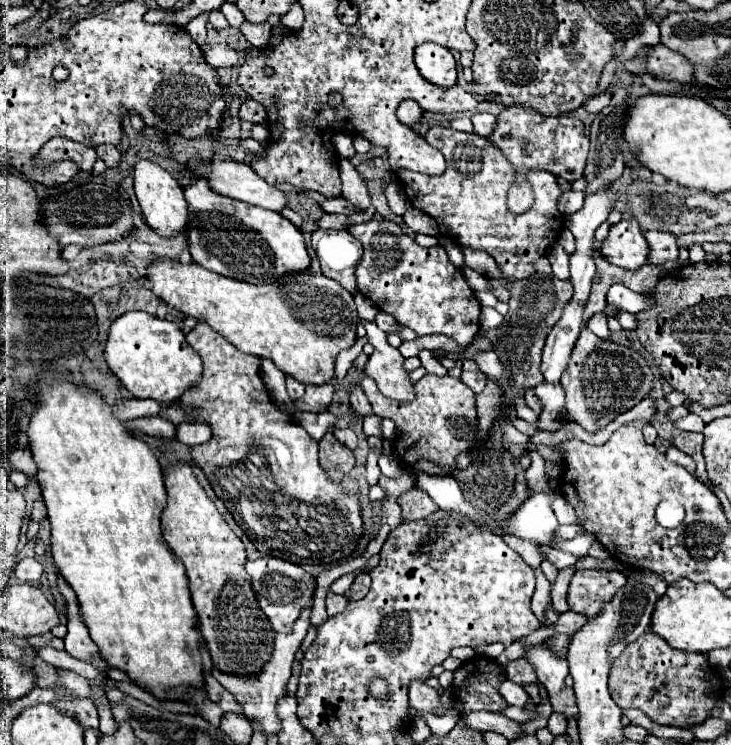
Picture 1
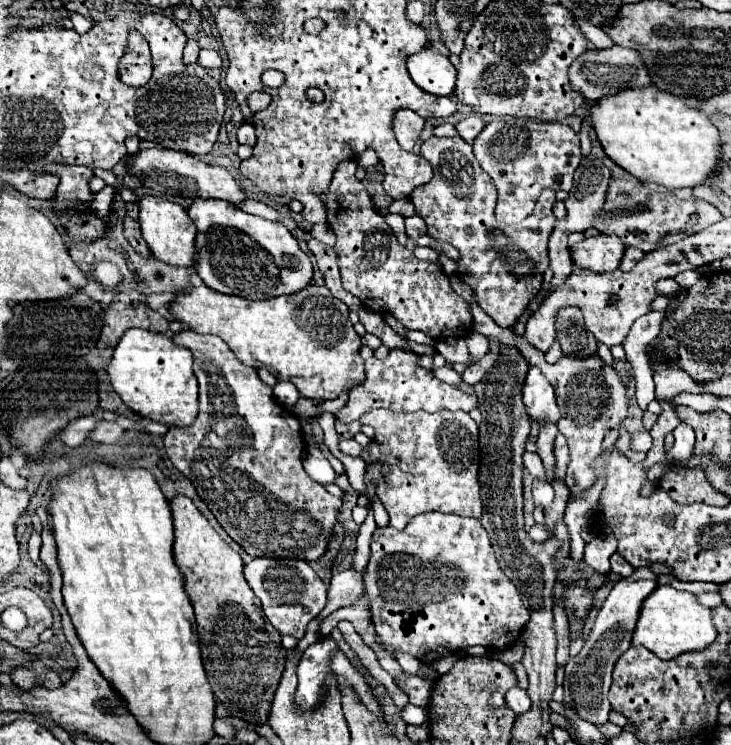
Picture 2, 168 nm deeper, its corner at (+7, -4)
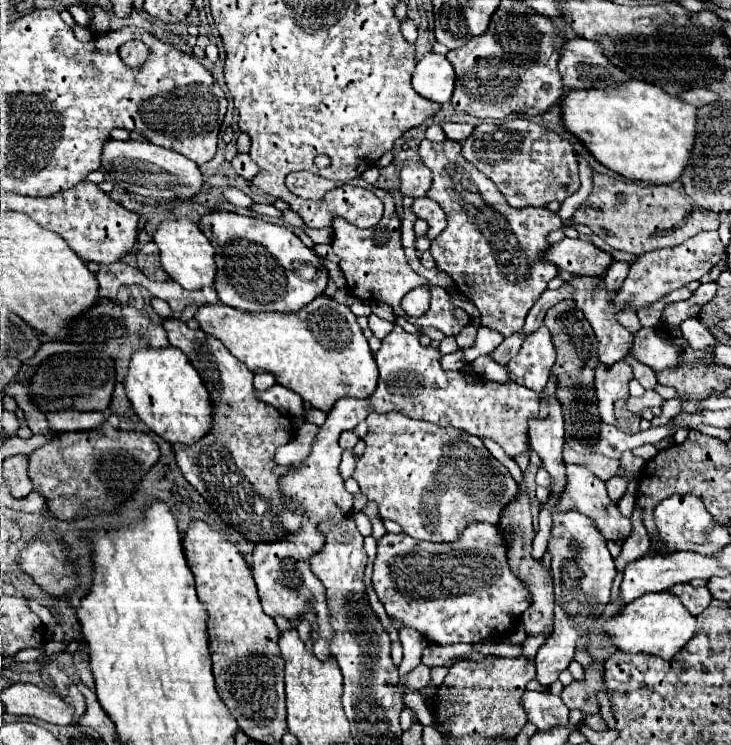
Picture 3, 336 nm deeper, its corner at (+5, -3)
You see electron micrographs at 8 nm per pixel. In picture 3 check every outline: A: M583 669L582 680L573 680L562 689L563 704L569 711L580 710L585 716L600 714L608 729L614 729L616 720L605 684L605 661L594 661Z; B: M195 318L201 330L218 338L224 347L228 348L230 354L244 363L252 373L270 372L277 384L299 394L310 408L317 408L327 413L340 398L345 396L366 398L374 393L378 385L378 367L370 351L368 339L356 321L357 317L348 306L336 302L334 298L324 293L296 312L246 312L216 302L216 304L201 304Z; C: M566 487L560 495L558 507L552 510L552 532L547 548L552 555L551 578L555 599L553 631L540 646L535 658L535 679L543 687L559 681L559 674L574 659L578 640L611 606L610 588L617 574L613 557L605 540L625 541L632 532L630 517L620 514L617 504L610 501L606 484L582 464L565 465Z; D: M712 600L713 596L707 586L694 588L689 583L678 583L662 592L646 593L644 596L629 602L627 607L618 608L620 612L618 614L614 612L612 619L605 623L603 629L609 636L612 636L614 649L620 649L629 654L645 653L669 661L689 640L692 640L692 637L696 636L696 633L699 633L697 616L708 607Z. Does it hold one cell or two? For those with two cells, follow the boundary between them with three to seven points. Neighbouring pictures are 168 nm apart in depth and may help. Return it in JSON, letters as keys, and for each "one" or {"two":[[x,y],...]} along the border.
{"A":{"two":[[606,693],[602,692],[597,697],[600,713]]},"B":"one","C":{"two":[[558,507],[561,512],[573,509],[587,515],[605,539]]},"D":{"two":[[669,588],[669,591],[696,617]]}}

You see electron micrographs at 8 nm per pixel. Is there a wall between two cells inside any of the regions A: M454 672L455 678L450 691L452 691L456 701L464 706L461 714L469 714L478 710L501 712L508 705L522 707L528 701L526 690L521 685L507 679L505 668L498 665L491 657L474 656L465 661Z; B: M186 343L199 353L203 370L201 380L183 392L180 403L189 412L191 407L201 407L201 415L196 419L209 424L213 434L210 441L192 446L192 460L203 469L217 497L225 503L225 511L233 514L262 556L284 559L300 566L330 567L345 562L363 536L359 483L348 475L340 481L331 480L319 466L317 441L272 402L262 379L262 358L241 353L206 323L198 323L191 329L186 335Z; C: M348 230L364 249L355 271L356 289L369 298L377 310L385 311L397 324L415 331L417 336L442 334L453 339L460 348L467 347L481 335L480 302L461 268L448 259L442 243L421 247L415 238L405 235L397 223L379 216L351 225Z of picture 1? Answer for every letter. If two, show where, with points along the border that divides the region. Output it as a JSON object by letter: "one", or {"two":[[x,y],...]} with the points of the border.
{"A":{"two":[[506,679],[500,684],[497,692],[508,704]]},"B":"one","C":"one"}

